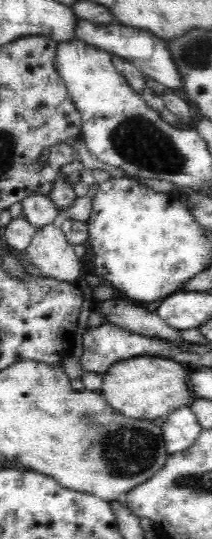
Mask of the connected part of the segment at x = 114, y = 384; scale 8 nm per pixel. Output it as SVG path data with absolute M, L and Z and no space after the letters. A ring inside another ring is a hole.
M146 356L134 357L119 361L103 374L102 395L107 404L117 413L130 419L143 419L152 421L157 417L165 416L183 405L190 405L189 399L193 393L189 393L191 387L189 375L191 371L185 371L183 365L171 361L171 359L147 358Z

